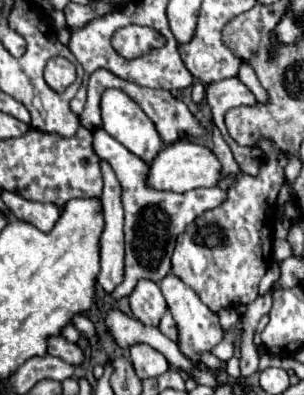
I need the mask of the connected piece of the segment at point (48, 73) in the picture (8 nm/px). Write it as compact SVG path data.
M63 57L51 58L44 68L44 79L56 92L66 90L76 79L74 65Z

